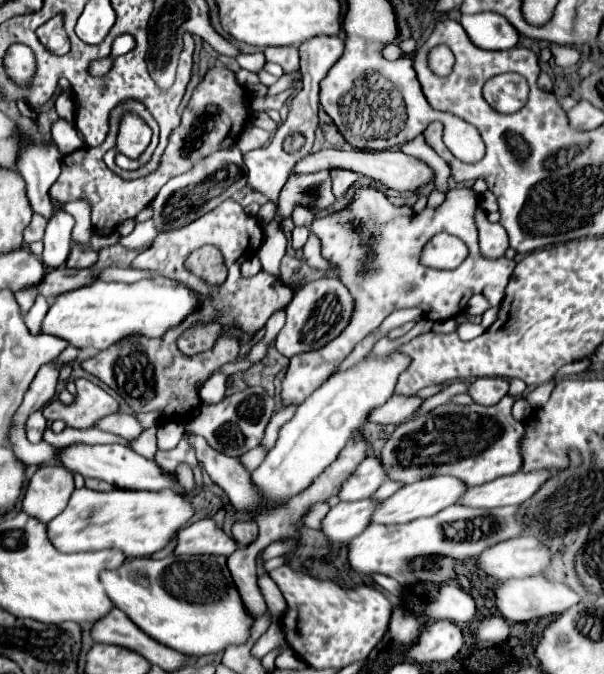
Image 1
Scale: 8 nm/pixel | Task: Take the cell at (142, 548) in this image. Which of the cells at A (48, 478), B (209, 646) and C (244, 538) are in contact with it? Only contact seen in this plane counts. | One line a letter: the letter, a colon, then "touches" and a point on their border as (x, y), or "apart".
A: touches (63, 508)
B: touches (139, 557)
C: apart

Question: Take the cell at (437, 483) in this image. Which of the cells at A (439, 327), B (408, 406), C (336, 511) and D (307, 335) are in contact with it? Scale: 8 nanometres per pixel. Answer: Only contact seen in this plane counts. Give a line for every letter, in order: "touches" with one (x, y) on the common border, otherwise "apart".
A: apart
B: apart
C: touches (372, 512)
D: apart

